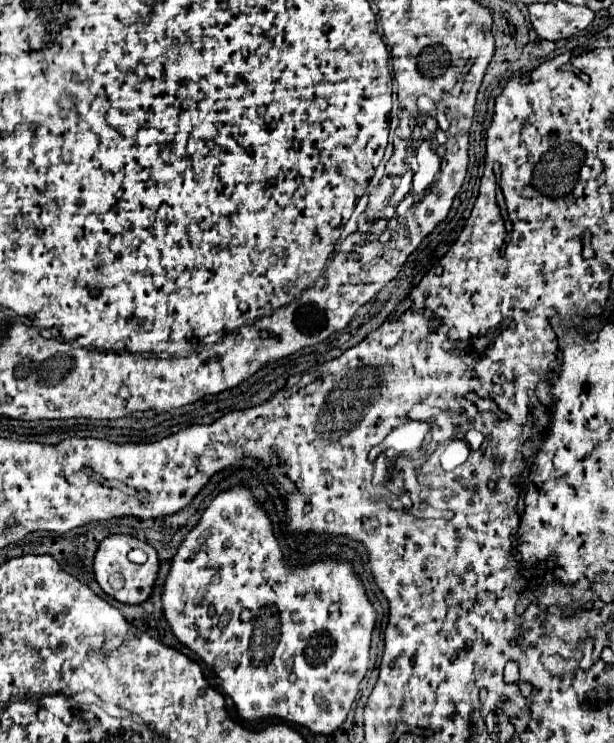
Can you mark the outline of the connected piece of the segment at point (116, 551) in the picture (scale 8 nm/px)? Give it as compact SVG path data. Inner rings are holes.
M110 534L108 538L104 538L96 550L96 556L94 556L94 576L96 576L96 582L100 584L100 588L116 598L118 602L124 602L124 604L142 604L150 592L152 592L152 586L156 582L156 576L158 576L158 556L156 556L156 550L134 538L134 536L128 536L128 534ZM132 548L140 548L148 554L148 562L146 564L134 564L126 558L126 554L132 550Z

